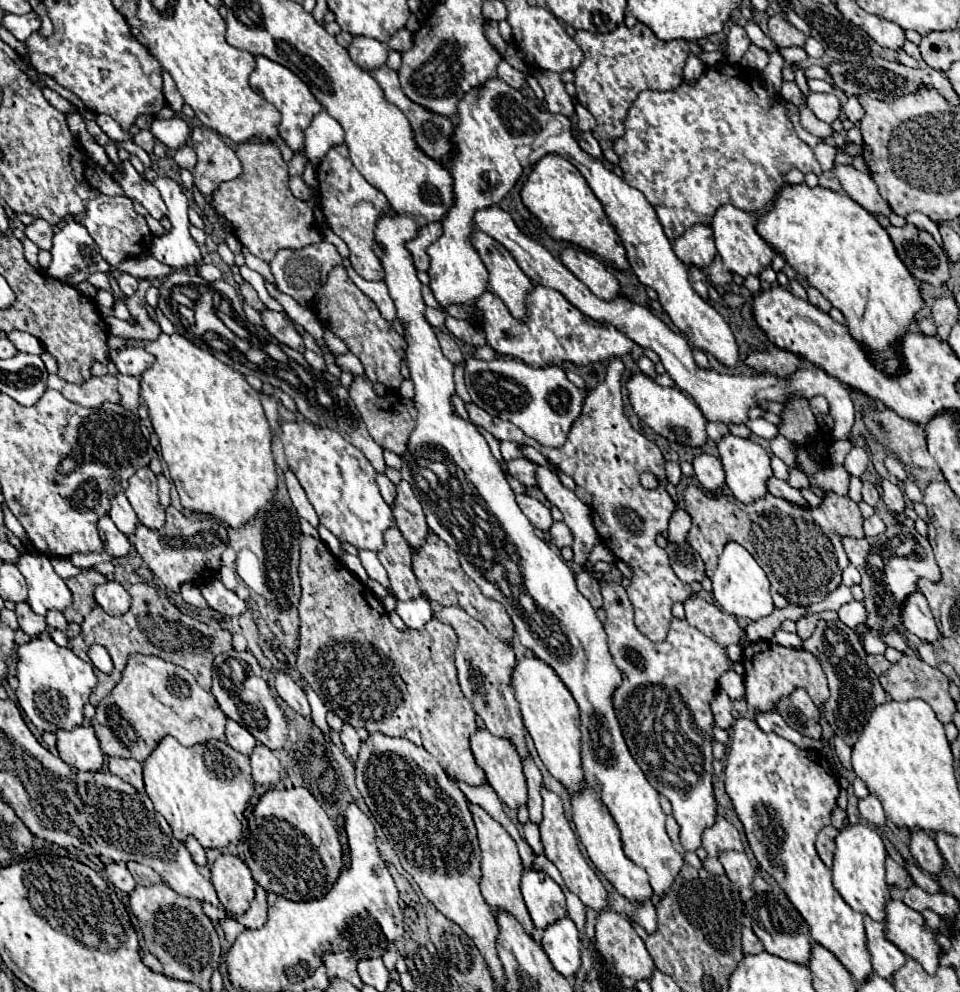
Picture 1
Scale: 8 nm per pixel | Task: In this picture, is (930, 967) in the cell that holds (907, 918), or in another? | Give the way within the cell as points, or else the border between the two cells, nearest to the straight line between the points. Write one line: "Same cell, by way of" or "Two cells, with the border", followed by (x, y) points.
Same cell, by way of (925, 958)

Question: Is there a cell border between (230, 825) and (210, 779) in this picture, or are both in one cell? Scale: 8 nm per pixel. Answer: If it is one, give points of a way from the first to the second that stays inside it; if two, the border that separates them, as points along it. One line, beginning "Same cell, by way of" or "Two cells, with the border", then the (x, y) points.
Same cell, by way of (223, 802)

